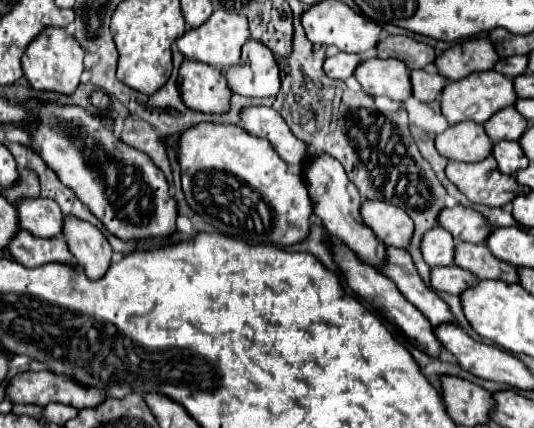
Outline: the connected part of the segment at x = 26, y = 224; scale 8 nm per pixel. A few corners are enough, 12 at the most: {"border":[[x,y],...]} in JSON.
{"border":[[48,198],[16,202],[20,228],[60,236],[62,210]]}

